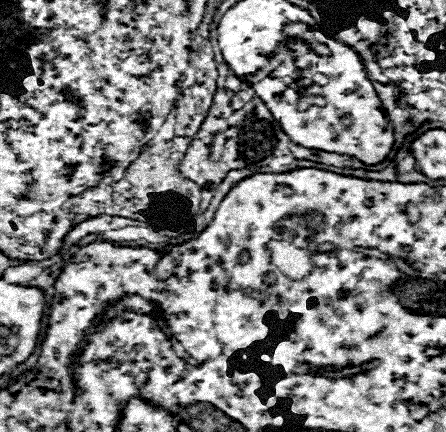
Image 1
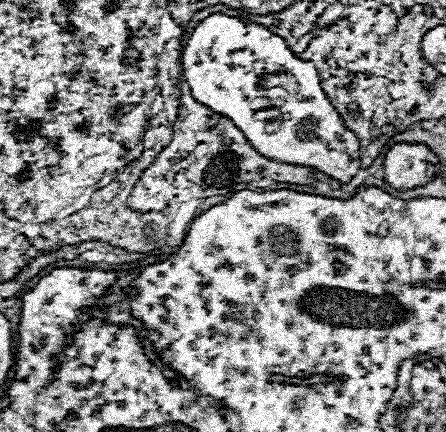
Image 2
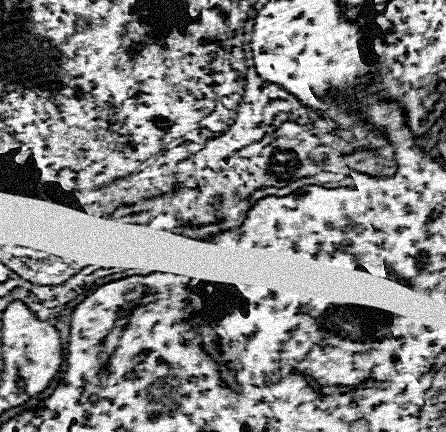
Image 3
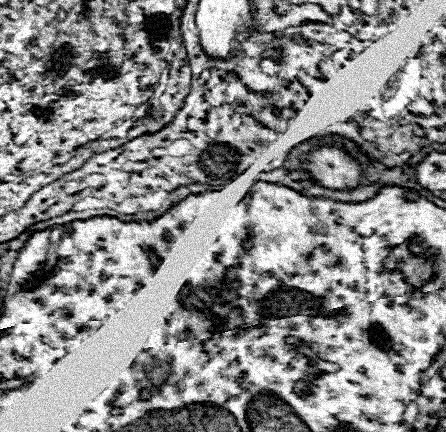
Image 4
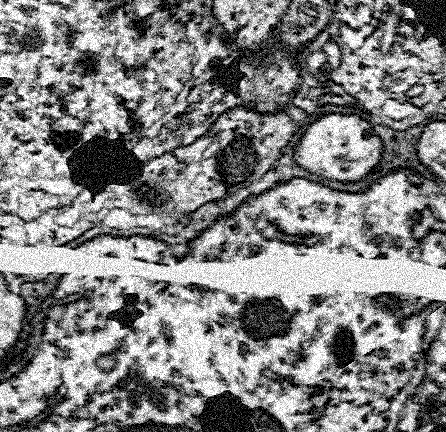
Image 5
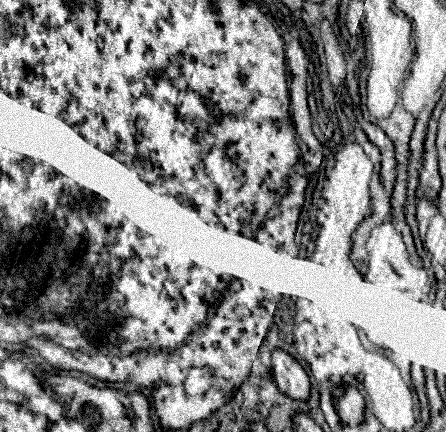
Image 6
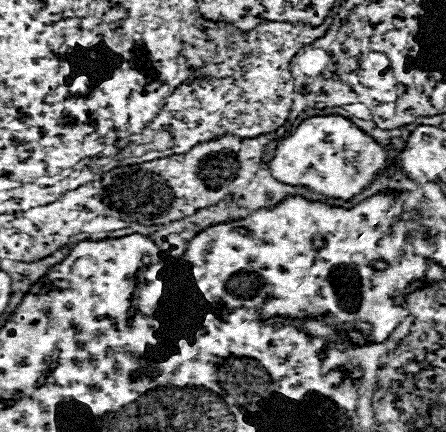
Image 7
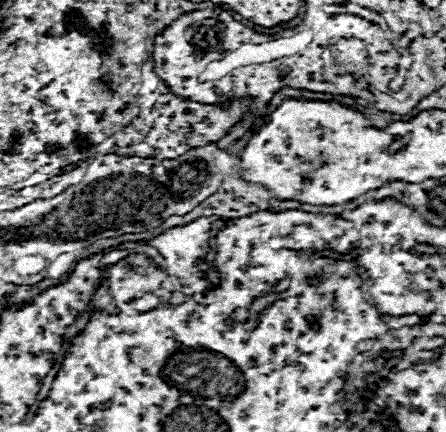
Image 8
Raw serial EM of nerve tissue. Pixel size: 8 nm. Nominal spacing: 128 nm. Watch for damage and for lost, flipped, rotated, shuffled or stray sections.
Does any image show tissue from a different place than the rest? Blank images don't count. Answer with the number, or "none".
6

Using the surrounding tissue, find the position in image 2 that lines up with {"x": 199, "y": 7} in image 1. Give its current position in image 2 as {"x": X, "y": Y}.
{"x": 159, "y": 34}

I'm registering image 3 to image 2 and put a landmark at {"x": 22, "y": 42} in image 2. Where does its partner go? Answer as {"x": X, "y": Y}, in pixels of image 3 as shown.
{"x": 89, "y": 21}

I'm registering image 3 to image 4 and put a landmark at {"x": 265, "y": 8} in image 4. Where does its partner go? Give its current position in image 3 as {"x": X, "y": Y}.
{"x": 329, "y": 1}

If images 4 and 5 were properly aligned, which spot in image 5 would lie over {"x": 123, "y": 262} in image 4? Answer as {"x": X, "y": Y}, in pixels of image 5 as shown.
{"x": 147, "y": 290}

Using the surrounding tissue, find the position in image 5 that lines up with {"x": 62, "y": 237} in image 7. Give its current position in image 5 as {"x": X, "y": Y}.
{"x": 74, "y": 233}

